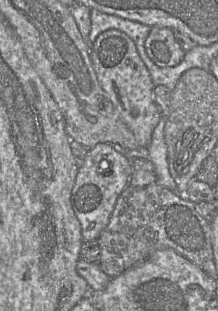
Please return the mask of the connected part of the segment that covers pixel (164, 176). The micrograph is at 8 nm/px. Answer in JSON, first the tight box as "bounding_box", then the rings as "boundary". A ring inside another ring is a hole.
{"bounding_box":[141,116,177,192],"boundary":[[[162,116],[151,135],[151,142],[146,150],[141,154],[153,163],[158,185],[164,186],[169,190],[177,192],[177,185],[170,174],[167,160],[167,146],[164,139],[164,127],[166,117]]]}

